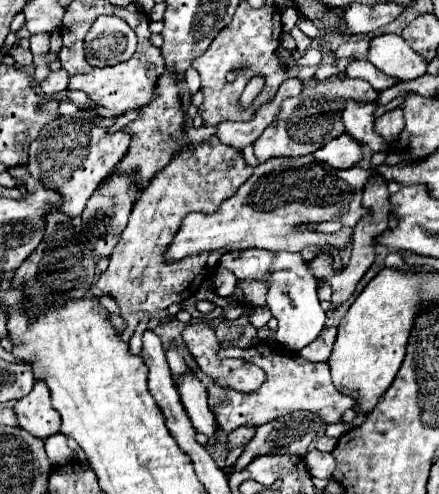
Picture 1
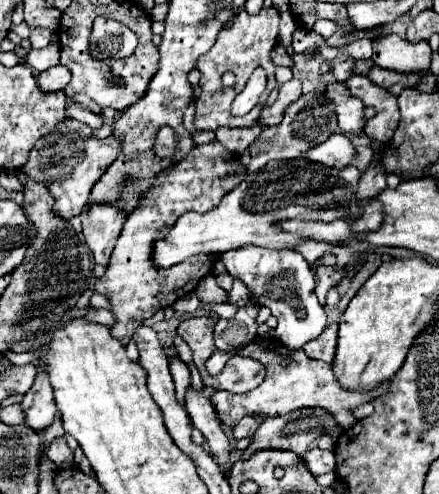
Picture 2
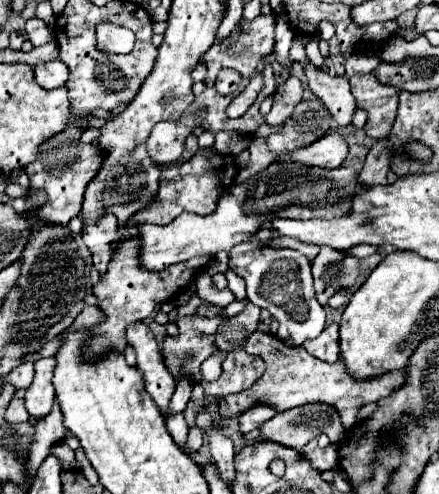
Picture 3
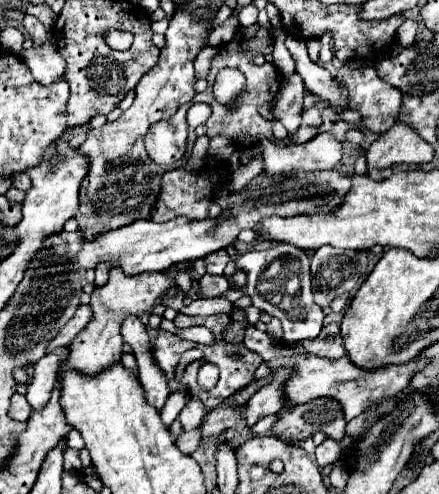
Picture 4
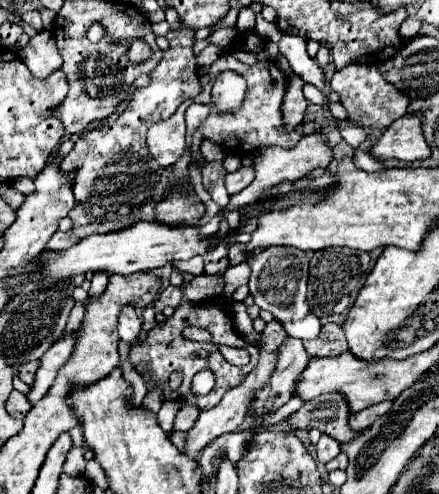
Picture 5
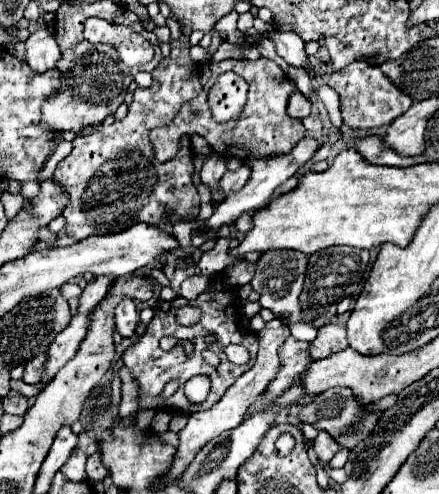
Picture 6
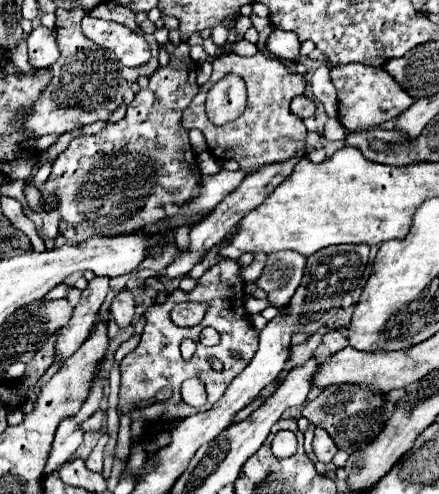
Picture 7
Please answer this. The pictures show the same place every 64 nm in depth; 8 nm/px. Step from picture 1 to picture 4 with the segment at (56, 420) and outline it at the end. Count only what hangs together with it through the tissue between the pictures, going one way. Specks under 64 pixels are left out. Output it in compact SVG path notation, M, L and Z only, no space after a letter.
M58 348L52 354L42 356L34 364L34 376L32 382L28 384L28 394L26 394L26 400L32 410L42 410L48 404L56 384L56 374L58 374L56 370L66 356L68 356L68 348Z

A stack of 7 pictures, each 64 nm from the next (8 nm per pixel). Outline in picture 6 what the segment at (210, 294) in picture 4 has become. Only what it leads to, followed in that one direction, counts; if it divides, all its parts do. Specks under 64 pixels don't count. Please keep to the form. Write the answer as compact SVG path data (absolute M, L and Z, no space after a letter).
M190 276L182 282L182 288L180 288L180 294L186 298L186 300L194 300L196 296L200 296L200 292L208 290L208 282L212 278L210 276Z

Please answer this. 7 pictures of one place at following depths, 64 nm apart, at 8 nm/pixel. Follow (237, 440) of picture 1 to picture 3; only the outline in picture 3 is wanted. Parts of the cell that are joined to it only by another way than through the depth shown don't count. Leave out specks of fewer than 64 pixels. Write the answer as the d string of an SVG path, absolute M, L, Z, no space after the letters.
M254 406L250 410L244 412L244 416L240 416L240 434L248 434L252 430L256 430L262 422L270 420L276 412L270 406Z

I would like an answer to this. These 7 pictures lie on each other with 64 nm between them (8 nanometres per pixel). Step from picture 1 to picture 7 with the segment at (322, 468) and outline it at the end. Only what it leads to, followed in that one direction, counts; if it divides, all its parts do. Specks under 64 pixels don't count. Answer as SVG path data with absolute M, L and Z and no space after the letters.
M322 428L314 430L314 442L312 442L312 446L314 446L314 452L316 452L318 460L324 462L324 464L330 464L332 458L334 458L334 454L338 452L336 444L330 440L328 432L324 432Z

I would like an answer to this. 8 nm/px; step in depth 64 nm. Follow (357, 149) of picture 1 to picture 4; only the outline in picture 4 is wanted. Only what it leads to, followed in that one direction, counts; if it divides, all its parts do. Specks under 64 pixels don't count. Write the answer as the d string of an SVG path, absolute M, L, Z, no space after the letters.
M322 132L306 144L278 146L270 140L260 140L264 154L264 172L270 176L292 174L296 170L332 170L342 158L342 142Z

